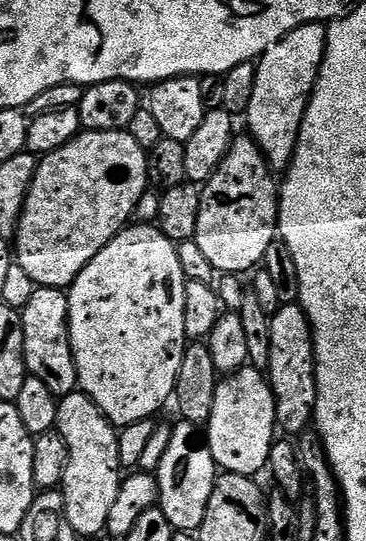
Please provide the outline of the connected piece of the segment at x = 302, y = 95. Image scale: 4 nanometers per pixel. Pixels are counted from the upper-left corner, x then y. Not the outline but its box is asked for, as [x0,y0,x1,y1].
[245,24,327,170]

